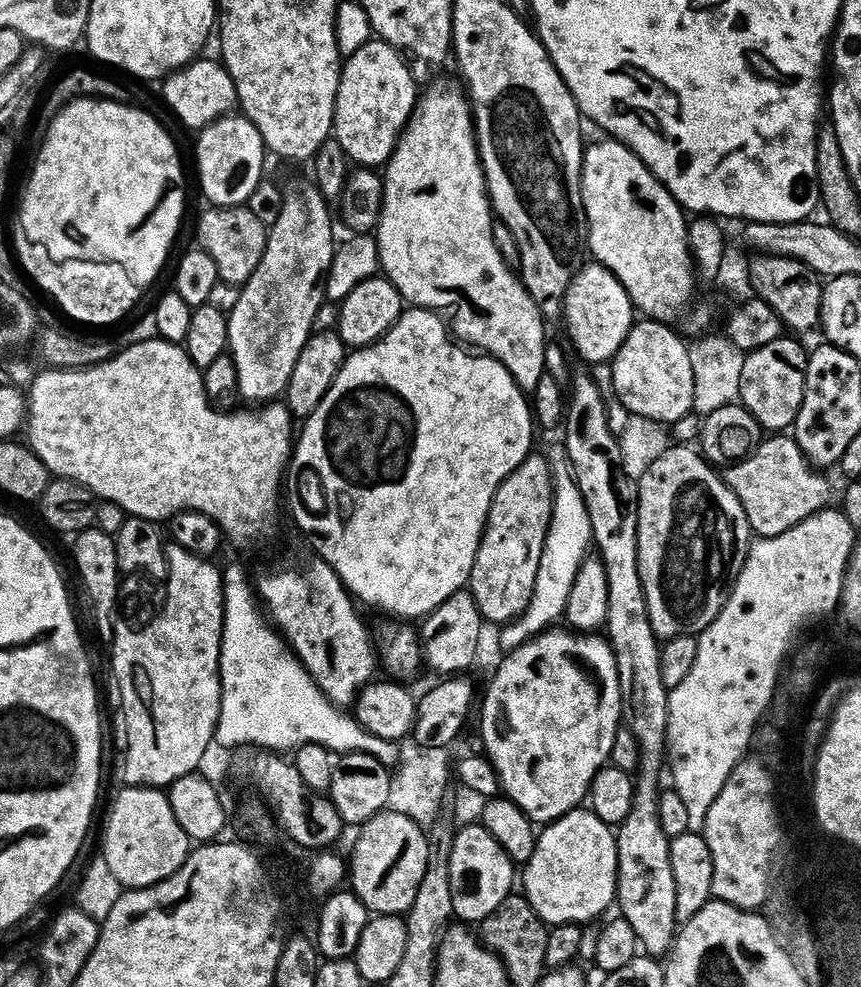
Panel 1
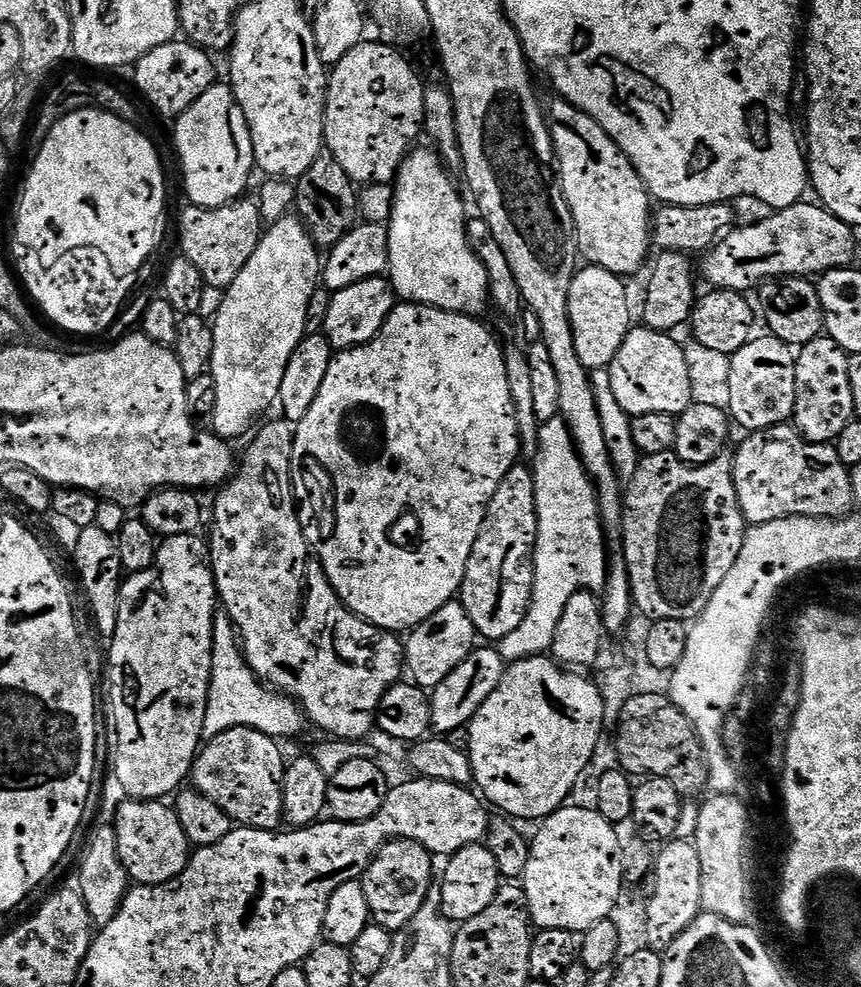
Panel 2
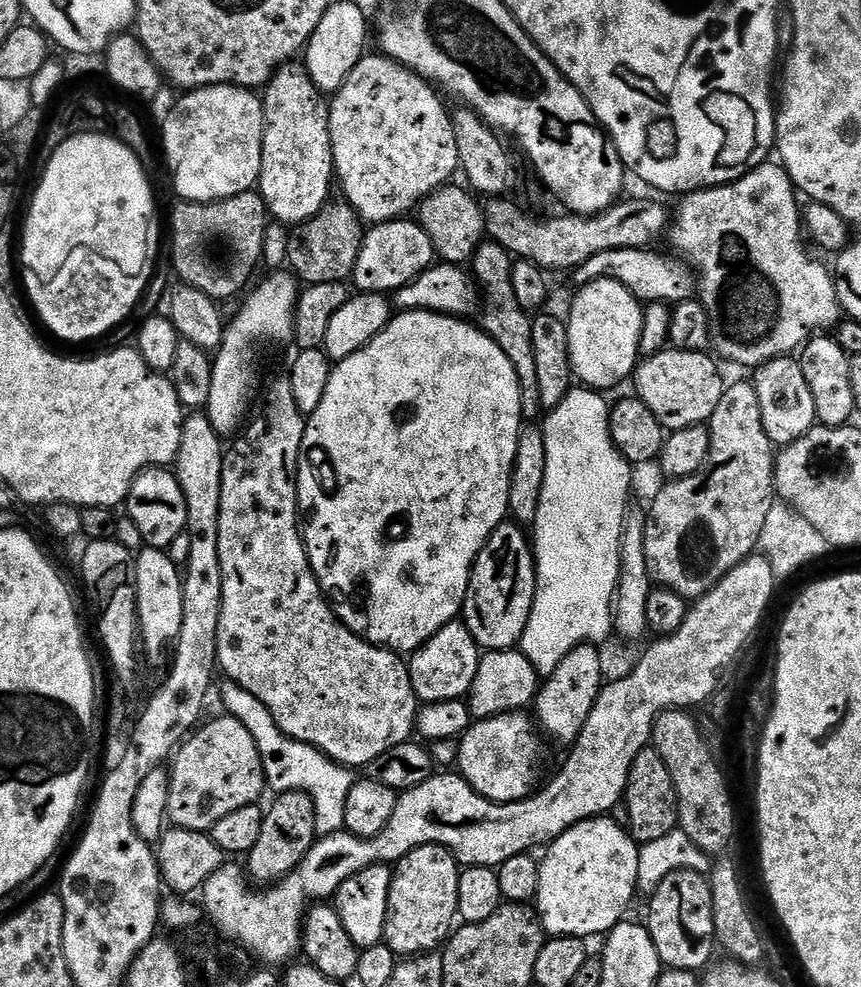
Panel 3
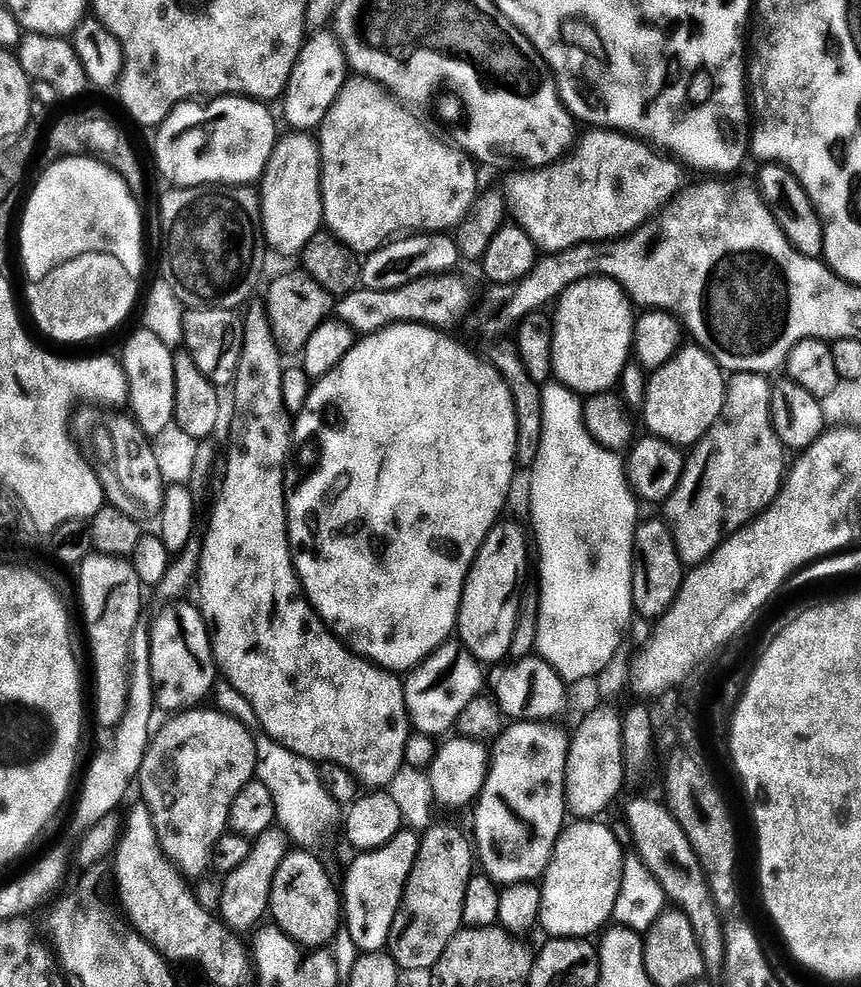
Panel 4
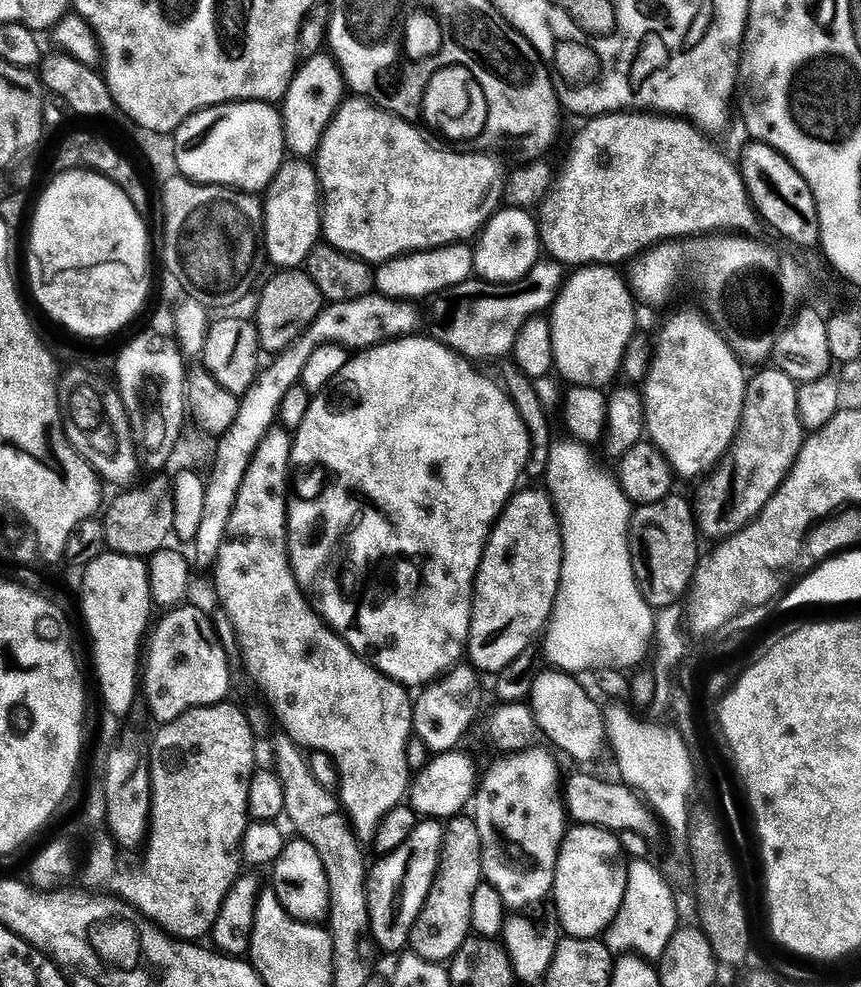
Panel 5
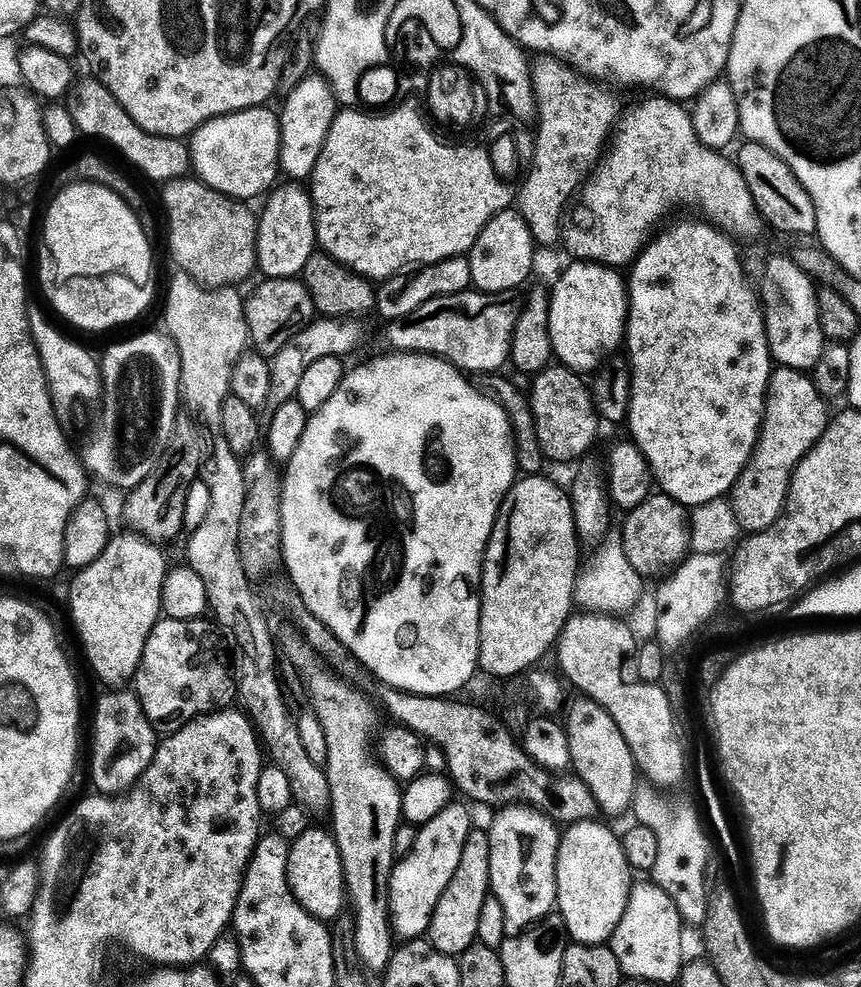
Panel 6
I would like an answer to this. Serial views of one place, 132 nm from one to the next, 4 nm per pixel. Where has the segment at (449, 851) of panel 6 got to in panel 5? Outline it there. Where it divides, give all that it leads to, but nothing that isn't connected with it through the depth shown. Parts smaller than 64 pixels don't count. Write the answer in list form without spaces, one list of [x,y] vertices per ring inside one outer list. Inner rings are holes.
[[[424,818],[389,856],[380,856],[368,874],[368,902],[370,936],[384,952],[400,954],[412,943],[414,922],[426,906],[426,898],[436,881],[442,858],[445,825],[436,818]]]

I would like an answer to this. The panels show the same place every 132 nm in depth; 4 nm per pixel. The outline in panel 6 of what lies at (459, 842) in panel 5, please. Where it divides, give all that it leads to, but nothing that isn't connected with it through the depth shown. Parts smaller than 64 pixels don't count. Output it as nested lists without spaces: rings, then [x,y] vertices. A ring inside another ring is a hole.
[[[473,830],[466,838],[466,850],[462,850],[462,862],[450,878],[450,886],[442,894],[428,927],[427,939],[442,954],[459,958],[471,944],[478,940],[478,920],[482,918],[482,906],[490,899],[490,838],[487,831]]]

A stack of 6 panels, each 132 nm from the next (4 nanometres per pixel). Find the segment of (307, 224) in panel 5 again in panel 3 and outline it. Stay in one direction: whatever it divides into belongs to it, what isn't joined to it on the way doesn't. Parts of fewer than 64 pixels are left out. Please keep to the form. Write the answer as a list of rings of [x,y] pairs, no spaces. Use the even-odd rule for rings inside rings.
[[[289,62],[276,69],[276,75],[268,81],[262,92],[264,105],[264,141],[262,142],[262,170],[258,181],[258,191],[268,207],[273,221],[303,226],[323,204],[330,199],[328,187],[334,184],[332,163],[332,139],[328,125],[329,105],[319,88],[303,67]]]

